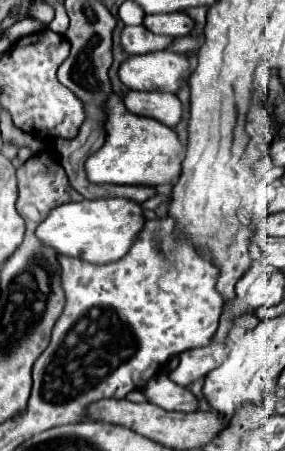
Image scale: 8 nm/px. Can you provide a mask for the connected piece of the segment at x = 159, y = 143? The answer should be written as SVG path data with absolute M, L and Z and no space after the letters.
M112 94L112 98L106 102L106 114L106 142L84 164L88 180L92 180L94 184L128 184L152 188L174 184L178 180L184 146L178 140L176 130L164 126L154 118L144 118L128 112L122 98L118 98L116 94Z

